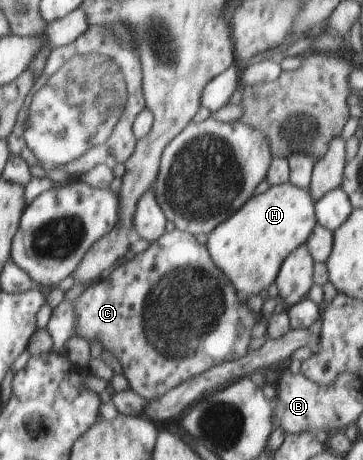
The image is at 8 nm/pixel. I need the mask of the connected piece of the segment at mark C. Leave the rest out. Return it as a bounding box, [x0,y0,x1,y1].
[71,228,258,401]

